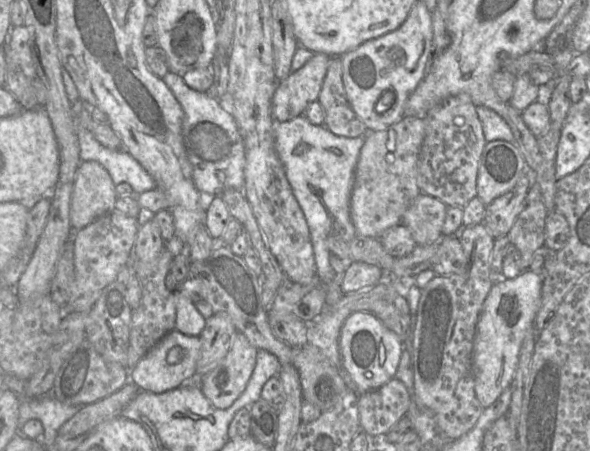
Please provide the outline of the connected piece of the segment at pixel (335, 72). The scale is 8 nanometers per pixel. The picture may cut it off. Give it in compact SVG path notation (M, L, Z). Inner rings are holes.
M331 57L318 97L325 112L324 126L333 134L355 138L368 129L351 108L344 89L341 57Z

